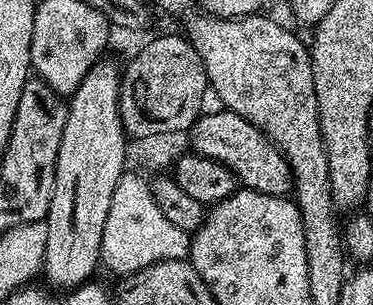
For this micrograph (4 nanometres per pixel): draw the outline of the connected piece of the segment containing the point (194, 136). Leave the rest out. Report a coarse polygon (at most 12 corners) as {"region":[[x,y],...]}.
{"region":[[206,112],[188,148],[223,163],[244,188],[285,197],[284,155],[247,119]]}

